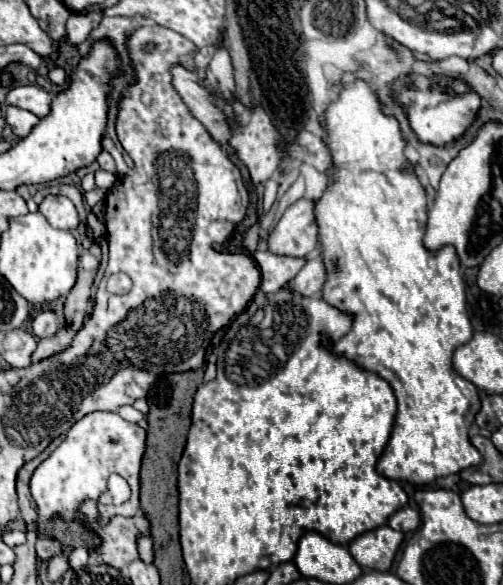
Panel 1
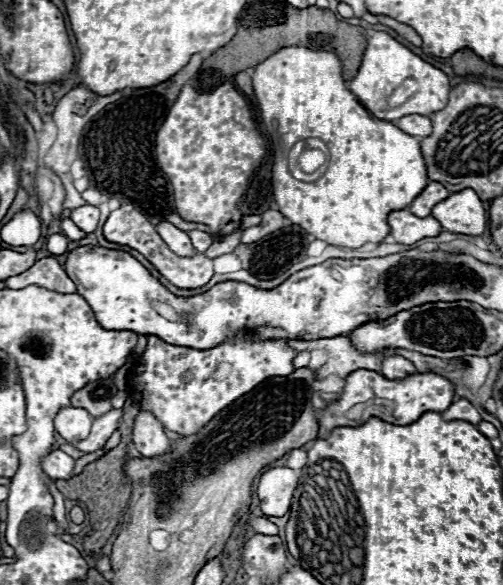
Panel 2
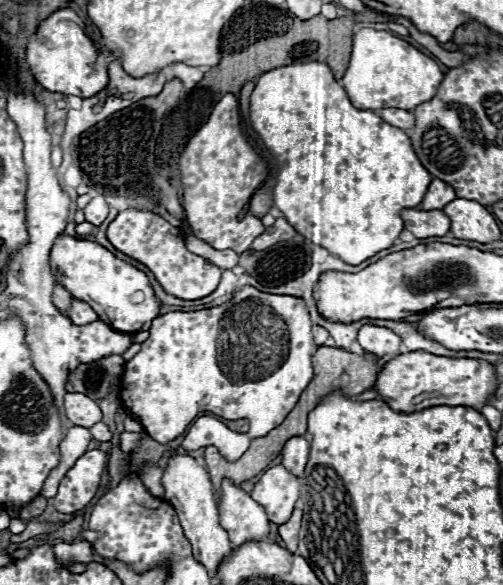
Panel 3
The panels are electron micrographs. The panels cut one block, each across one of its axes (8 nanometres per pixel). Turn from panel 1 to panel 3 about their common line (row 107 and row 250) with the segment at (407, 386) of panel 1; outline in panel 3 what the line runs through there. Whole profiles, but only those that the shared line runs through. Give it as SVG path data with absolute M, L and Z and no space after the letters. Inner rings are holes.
M324 62L290 64L264 72L250 96L250 122L280 168L274 186L274 206L282 210L284 218L306 240L326 248L352 266L394 244L404 230L400 212L418 206L432 182L406 132L390 126L372 110L354 108Z

